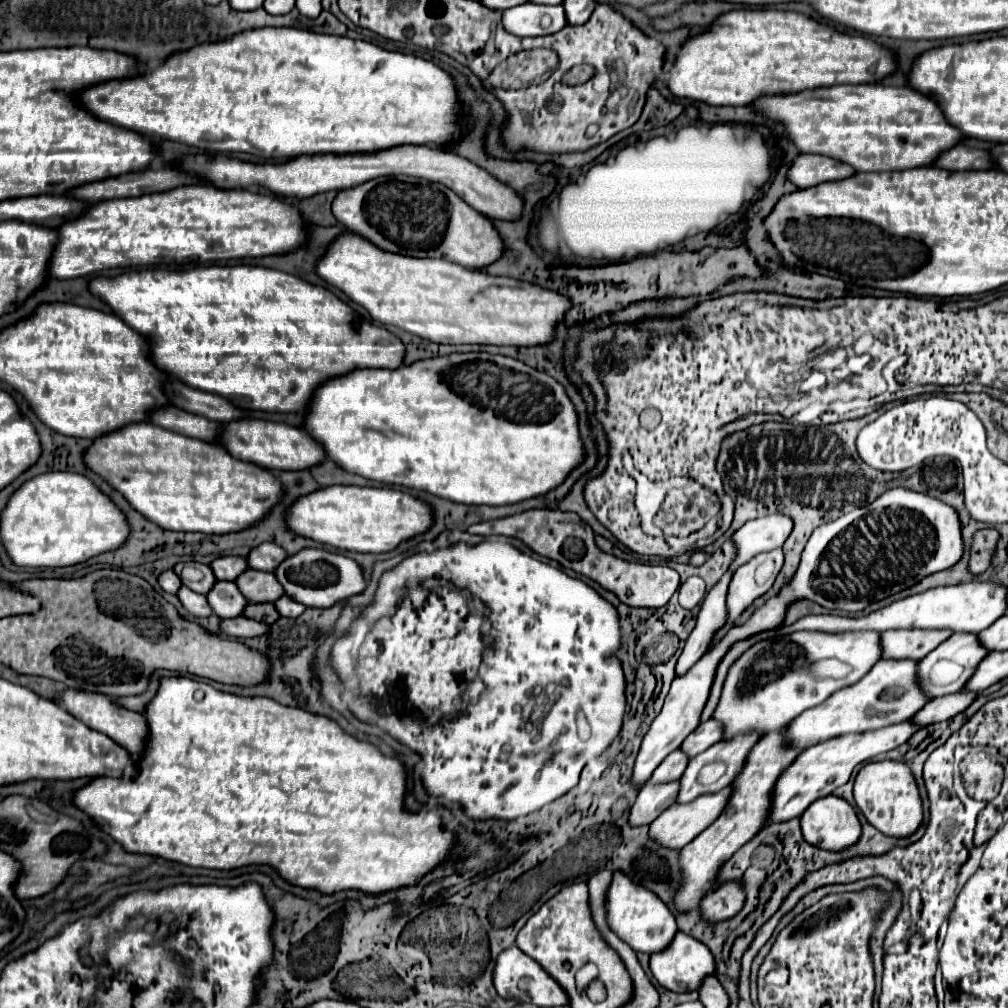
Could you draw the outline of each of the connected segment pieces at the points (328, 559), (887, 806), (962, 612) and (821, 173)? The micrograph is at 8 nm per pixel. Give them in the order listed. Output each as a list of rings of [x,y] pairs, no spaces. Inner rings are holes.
[[[305,548],[293,556],[287,556],[287,560],[283,560],[283,564],[279,564],[279,568],[275,568],[273,574],[287,596],[311,608],[329,608],[335,602],[347,600],[349,596],[363,592],[365,588],[361,568],[355,560],[343,554],[327,552],[323,548]]]
[[[881,760],[881,762],[865,764],[855,776],[853,796],[867,822],[887,836],[905,838],[913,834],[923,820],[921,798],[913,774],[909,766],[905,766],[899,760]]]
[[[967,582],[957,586],[933,588],[921,594],[907,596],[885,608],[879,608],[867,616],[835,616],[835,614],[809,614],[795,624],[783,628],[787,634],[795,630],[821,630],[821,632],[849,632],[849,630],[899,630],[899,628],[921,628],[921,630],[951,630],[951,632],[971,632],[979,634],[991,626],[997,618],[1007,612],[1005,588],[993,582]]]
[[[797,154],[787,170],[787,178],[797,188],[809,188],[825,180],[841,180],[851,174],[855,174],[855,170],[849,164],[819,154]]]

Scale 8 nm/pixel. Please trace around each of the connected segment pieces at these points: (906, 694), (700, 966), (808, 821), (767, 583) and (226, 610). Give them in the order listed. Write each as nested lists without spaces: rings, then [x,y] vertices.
[[[879,660],[859,682],[835,692],[823,704],[809,708],[791,720],[785,730],[785,744],[789,748],[805,750],[811,748],[811,744],[821,744],[835,736],[861,734],[909,720],[927,704],[927,696],[919,692],[919,686],[915,684],[915,670],[917,662],[913,660]]]
[[[677,932],[675,938],[671,940],[671,946],[667,946],[663,952],[657,952],[657,954],[651,954],[649,958],[649,966],[651,966],[651,972],[655,976],[655,980],[667,988],[667,990],[673,990],[673,992],[689,992],[689,990],[697,990],[701,980],[707,976],[707,974],[713,974],[715,970],[715,962],[713,962],[713,956],[709,952],[709,948],[701,942],[697,942],[695,938],[683,934],[683,932]]]
[[[833,794],[815,800],[799,816],[799,822],[805,840],[827,850],[843,850],[861,836],[861,824],[853,806]]]
[[[775,548],[771,552],[757,554],[751,562],[743,564],[731,578],[729,592],[727,592],[727,622],[723,624],[721,632],[711,638],[711,644],[707,652],[733,628],[735,620],[745,612],[747,606],[751,606],[759,596],[763,596],[775,582],[775,576],[779,574],[783,566],[783,552],[781,548]]]
[[[229,580],[215,582],[215,588],[211,588],[211,592],[207,594],[207,602],[209,602],[211,610],[219,618],[241,616],[243,614],[243,608],[247,606],[247,600],[243,598],[243,594]]]

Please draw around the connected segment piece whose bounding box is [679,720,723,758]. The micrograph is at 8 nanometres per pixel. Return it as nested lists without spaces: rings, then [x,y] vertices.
[[[707,720],[707,722],[701,722],[699,728],[695,728],[695,732],[691,732],[683,744],[679,746],[681,752],[685,752],[689,758],[705,752],[709,746],[713,746],[715,742],[721,740],[721,724],[715,722],[715,720]]]

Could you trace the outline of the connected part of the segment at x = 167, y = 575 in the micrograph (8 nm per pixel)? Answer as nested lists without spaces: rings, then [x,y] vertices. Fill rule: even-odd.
[[[165,570],[163,574],[159,574],[157,582],[159,582],[159,586],[161,586],[165,592],[169,592],[169,594],[175,594],[175,592],[179,590],[179,586],[181,586],[181,580],[177,578],[177,574],[175,574],[173,570]]]

